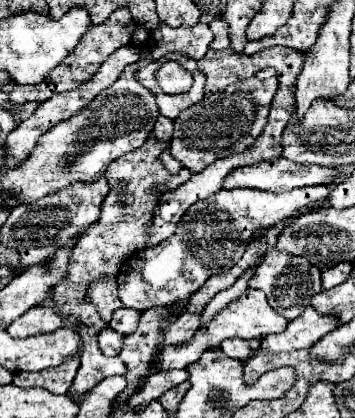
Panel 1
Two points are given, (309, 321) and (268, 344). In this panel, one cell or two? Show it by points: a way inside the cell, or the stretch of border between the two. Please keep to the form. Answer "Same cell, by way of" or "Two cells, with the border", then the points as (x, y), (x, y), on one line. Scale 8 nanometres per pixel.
Same cell, by way of (286, 339)

